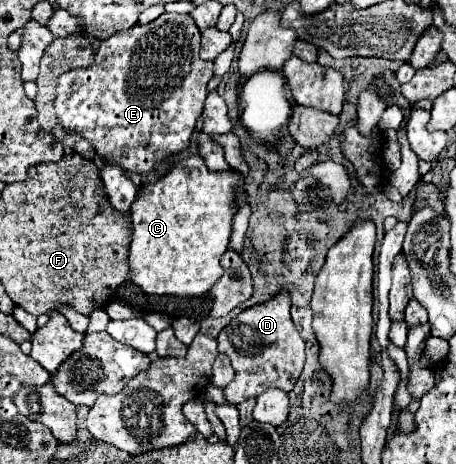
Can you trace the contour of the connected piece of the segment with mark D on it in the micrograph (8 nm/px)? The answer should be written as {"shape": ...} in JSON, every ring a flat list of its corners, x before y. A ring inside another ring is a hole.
{"shape":[[280,293,274,299,254,305,234,317,218,335,218,351,228,355,234,367,234,379,224,387,228,403,238,405,248,397,258,397,270,387,290,391,304,365,304,339,290,319,290,297]]}

